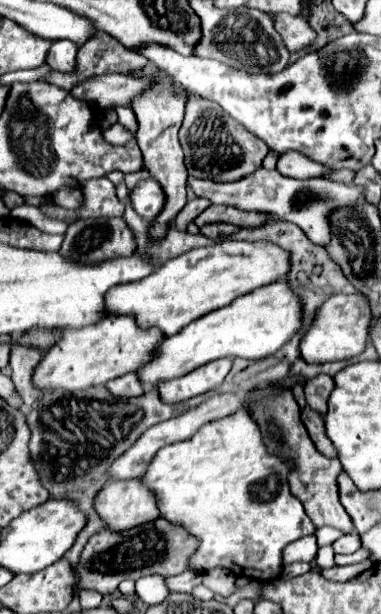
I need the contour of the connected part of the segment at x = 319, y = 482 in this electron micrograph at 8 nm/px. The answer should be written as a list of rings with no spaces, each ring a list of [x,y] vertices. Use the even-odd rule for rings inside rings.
[[[258,390],[250,392],[252,400],[256,400],[254,408],[250,408],[252,416],[258,420],[260,430],[264,432],[264,442],[268,444],[270,452],[276,452],[280,456],[288,456],[296,468],[290,476],[290,488],[292,494],[302,502],[308,518],[312,520],[312,524],[316,528],[322,526],[332,526],[338,528],[346,534],[350,534],[354,530],[350,516],[346,514],[344,506],[340,504],[340,496],[338,496],[338,476],[342,474],[342,464],[338,460],[330,460],[326,456],[320,456],[320,452],[316,452],[316,446],[312,444],[312,440],[308,440],[308,432],[304,432],[304,424],[300,420],[300,408],[292,396],[290,390],[268,398],[268,400],[260,400]]]

